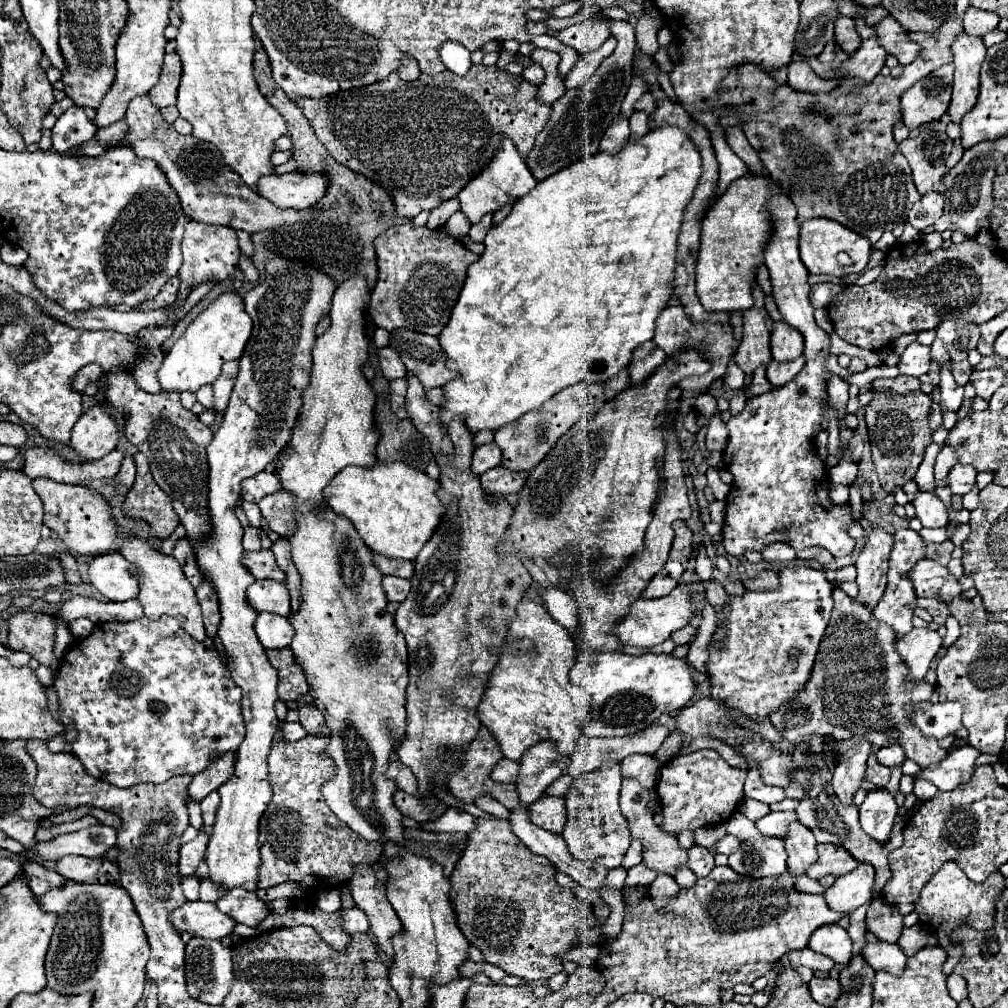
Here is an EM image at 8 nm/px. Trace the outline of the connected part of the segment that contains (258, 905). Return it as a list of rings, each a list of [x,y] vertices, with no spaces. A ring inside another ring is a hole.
[[[231,888],[227,894],[217,902],[217,908],[231,916],[235,922],[241,922],[245,926],[259,926],[267,916],[267,904],[257,898],[255,892],[249,892],[245,888]]]

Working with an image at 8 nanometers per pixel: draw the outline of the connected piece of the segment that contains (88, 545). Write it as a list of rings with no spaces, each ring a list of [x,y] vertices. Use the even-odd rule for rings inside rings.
[[[35,478],[33,488],[37,490],[45,506],[43,524],[61,536],[65,548],[71,554],[95,556],[109,554],[115,550],[119,540],[119,528],[113,518],[109,502],[97,490],[83,484],[61,484],[49,478]]]

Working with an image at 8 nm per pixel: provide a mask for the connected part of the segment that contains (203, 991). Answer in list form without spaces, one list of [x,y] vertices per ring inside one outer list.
[[[191,938],[185,946],[185,980],[187,992],[195,1000],[203,1000],[205,1004],[223,1004],[223,998],[229,994],[233,974],[231,974],[231,950],[223,946],[219,940],[203,940]]]

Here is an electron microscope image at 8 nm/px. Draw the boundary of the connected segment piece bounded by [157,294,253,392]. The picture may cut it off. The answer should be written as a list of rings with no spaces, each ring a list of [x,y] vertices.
[[[221,294],[203,312],[197,314],[185,334],[167,352],[157,372],[161,388],[165,392],[197,392],[197,388],[213,384],[219,378],[221,366],[225,362],[241,358],[251,330],[253,322],[251,316],[245,312],[243,300],[237,294]]]

